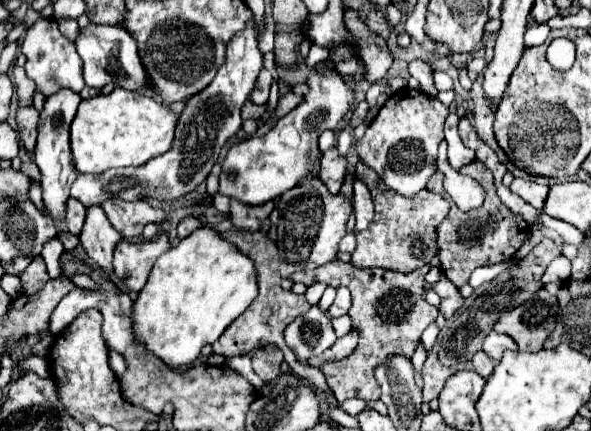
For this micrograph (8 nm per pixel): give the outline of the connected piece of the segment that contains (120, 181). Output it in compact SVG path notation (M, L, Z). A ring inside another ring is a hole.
M250 22L246 30L238 32L230 40L226 52L226 64L218 70L214 82L206 90L202 90L202 94L196 94L194 98L186 100L186 108L178 120L174 146L166 154L152 158L150 162L146 162L146 166L140 168L106 170L106 174L78 174L70 190L70 196L78 198L84 206L102 204L108 198L122 198L130 202L142 198L156 198L156 190L158 190L158 202L168 202L168 204L188 196L206 180L206 176L210 174L212 166L218 160L224 142L240 130L242 126L240 108L248 100L260 70L262 70L262 54L258 50L254 24Z

